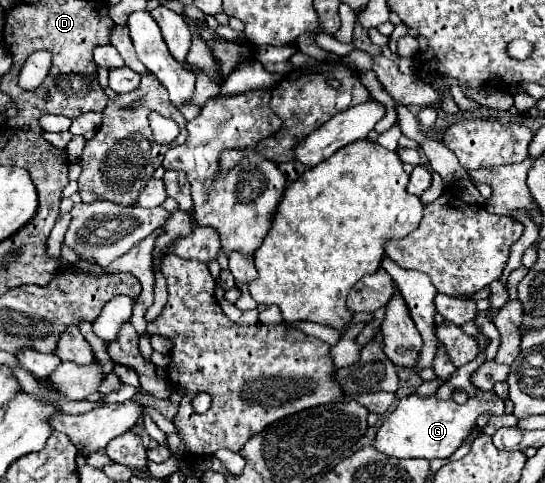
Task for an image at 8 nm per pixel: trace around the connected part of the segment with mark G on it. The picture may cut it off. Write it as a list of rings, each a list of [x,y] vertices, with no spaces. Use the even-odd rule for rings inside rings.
[[[477,390],[465,404],[455,404],[453,400],[439,400],[435,394],[427,398],[419,394],[409,394],[401,398],[397,408],[385,418],[383,426],[375,436],[375,448],[395,458],[449,458],[469,438],[481,414],[503,414],[503,400],[499,400],[493,390]]]

